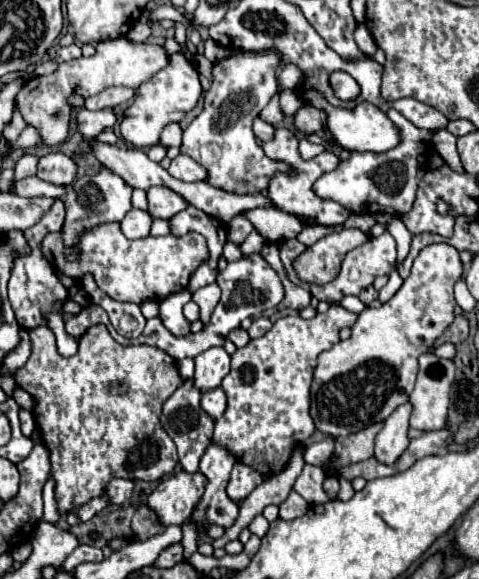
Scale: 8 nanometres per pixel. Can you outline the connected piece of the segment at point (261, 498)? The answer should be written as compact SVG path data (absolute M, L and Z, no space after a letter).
M297 447L297 451L291 455L291 461L289 461L287 469L283 469L281 473L273 475L271 479L263 481L249 497L243 499L237 521L229 529L225 529L223 537L213 541L213 547L225 547L229 541L237 539L239 533L251 523L251 519L255 515L261 515L267 505L281 505L287 499L287 495L291 493L293 481L301 473L303 465L305 465L303 451L301 451L301 447Z

